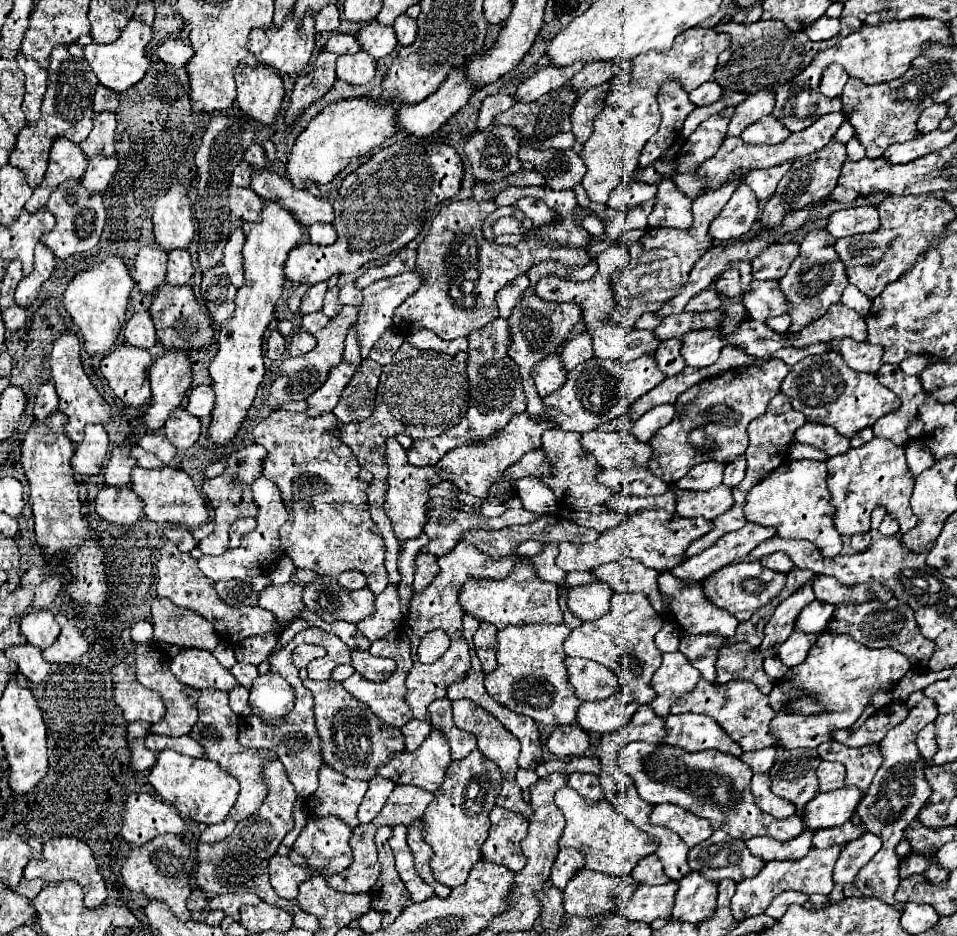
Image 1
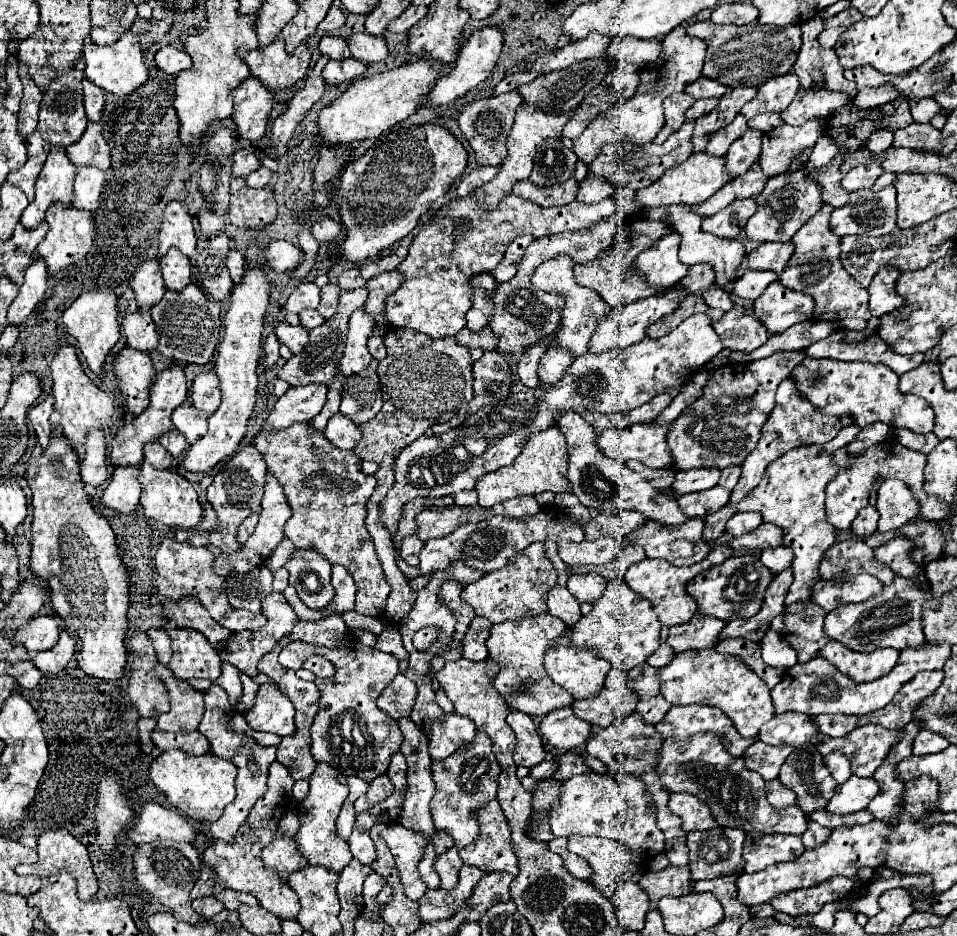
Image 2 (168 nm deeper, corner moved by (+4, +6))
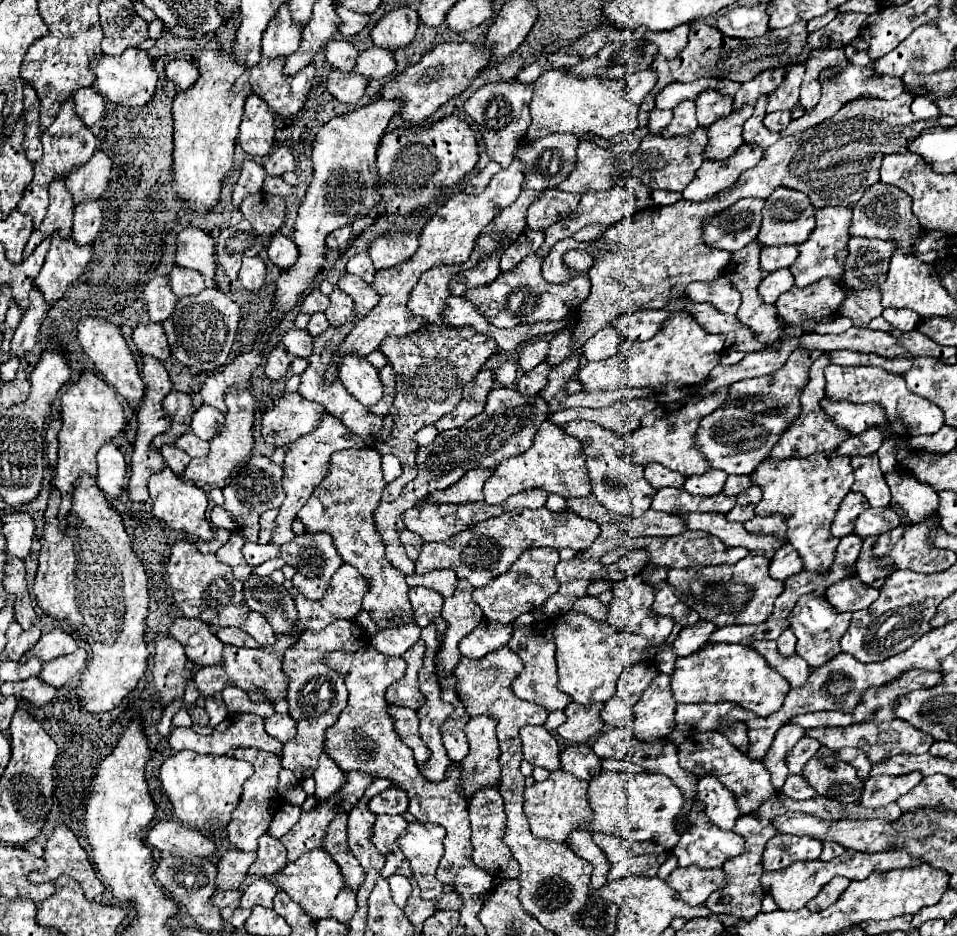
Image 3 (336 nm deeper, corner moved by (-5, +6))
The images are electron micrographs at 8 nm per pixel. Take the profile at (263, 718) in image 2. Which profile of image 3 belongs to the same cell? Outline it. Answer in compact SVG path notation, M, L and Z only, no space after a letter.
M274 714L266 718L266 732L284 744L296 736L296 722L288 714Z

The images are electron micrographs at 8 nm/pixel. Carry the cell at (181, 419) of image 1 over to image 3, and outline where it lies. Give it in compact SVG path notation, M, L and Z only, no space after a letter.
M202 404L192 416L190 430L202 440L210 440L222 428L222 424L224 424L224 414L212 406Z

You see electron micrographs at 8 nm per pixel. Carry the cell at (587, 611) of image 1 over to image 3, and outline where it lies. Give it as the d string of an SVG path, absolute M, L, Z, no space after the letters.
M592 580L588 584L588 594L590 596L600 596L602 592L610 592L610 590L612 590L612 584L604 582L604 580Z

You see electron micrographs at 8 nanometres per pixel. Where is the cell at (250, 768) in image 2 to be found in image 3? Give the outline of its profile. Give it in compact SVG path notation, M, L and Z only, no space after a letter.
M236 748L236 750L232 750L232 756L250 762L254 766L254 774L244 782L242 800L240 800L238 808L232 812L230 824L226 826L228 840L238 850L256 850L258 838L268 830L268 826L270 826L270 822L272 822L272 818L278 810L276 784L278 784L278 772L282 770L280 756L270 754L270 752L262 752L262 750L256 750L256 748Z

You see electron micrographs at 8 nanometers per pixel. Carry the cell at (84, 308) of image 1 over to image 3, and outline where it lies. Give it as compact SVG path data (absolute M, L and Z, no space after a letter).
M88 316L78 322L78 340L84 348L84 352L90 356L90 360L96 366L96 372L102 374L102 378L118 392L122 394L130 404L138 404L144 396L144 382L140 378L140 372L136 368L136 360L120 332L118 326L110 324L104 318L98 316Z

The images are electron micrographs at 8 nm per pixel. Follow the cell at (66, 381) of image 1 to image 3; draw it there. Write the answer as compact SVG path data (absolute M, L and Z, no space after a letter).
M84 370L80 378L68 386L68 390L62 394L60 402L62 410L62 430L58 434L58 464L56 464L56 478L54 484L62 494L60 502L60 516L64 518L70 512L72 506L72 490L74 482L80 474L96 476L96 452L104 442L114 438L126 424L124 420L124 408L118 402L118 394L100 380L92 370Z

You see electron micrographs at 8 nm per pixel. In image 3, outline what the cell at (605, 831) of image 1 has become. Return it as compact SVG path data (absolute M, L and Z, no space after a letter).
M602 770L588 782L588 800L594 816L590 822L578 824L576 830L586 830L590 834L604 832L624 840L648 840L654 844L664 844L666 850L672 850L680 840L680 834L674 830L674 818L682 806L682 794L664 774Z

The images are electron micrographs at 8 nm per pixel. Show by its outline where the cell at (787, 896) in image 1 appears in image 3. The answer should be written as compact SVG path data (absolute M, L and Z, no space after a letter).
M842 876L832 878L832 880L818 892L818 896L812 898L812 900L806 904L806 908L808 908L810 912L820 912L820 910L828 908L830 904L834 904L834 902L838 900L838 896L848 888L848 884L850 884L850 882L848 882L846 878L842 878Z

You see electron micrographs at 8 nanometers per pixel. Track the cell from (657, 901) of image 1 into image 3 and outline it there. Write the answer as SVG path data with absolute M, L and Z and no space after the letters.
M676 868L668 878L666 884L674 888L678 900L698 906L704 904L706 898L724 886L724 870L714 868L714 870L704 870L704 868Z

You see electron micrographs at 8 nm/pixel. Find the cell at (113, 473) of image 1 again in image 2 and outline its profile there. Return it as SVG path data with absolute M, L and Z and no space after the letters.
M173 364L169 370L163 370L157 374L155 384L151 386L151 404L149 408L133 418L133 422L125 424L115 440L111 442L111 460L115 466L125 466L125 464L139 464L143 460L143 444L145 442L155 442L159 440L159 436L163 436L165 432L171 430L173 422L171 422L171 414L177 406L181 406L187 400L187 380L183 374L183 368Z

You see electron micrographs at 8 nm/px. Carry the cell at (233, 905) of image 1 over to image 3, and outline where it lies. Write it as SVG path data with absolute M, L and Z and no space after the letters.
M260 878L260 880L256 880L244 888L240 908L254 908L254 906L272 908L272 900L274 900L276 892L278 892L276 884L272 884L266 878Z

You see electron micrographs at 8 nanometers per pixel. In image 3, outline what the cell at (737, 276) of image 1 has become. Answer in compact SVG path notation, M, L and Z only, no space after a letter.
M778 270L778 272L772 272L768 274L762 282L760 282L760 296L766 304L774 304L778 300L780 294L788 292L790 288L794 286L794 280L792 280L792 274L790 270Z

